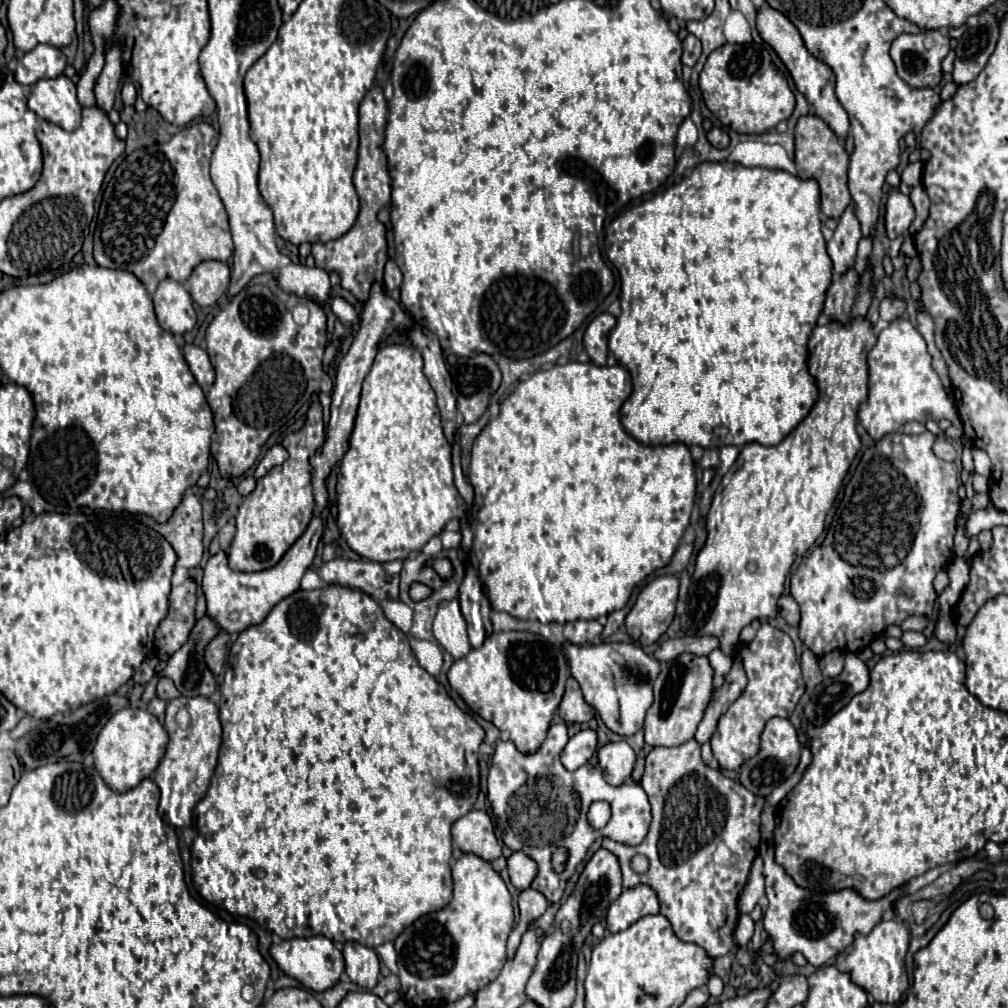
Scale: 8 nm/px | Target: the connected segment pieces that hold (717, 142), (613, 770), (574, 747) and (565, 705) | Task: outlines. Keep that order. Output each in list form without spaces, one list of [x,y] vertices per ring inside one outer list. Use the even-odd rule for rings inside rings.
[[[712,128],[712,130],[708,132],[708,140],[710,140],[710,144],[716,146],[716,148],[726,148],[726,146],[730,144],[730,138],[728,138],[726,130],[722,130],[722,128]]]
[[[608,742],[598,750],[598,764],[604,772],[604,778],[612,786],[620,786],[626,782],[634,768],[634,750],[628,742]]]
[[[580,730],[576,736],[568,740],[568,744],[562,750],[562,764],[566,770],[576,770],[584,766],[592,754],[596,752],[596,732],[592,730]]]
[[[572,676],[566,682],[566,692],[558,706],[558,714],[568,724],[574,724],[574,722],[582,724],[582,722],[588,722],[594,718],[594,708],[584,700],[582,690]]]

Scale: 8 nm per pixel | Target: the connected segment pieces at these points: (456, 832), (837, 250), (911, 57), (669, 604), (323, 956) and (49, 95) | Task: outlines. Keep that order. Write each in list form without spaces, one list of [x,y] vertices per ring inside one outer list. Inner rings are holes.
[[[470,810],[452,824],[452,840],[462,852],[480,856],[492,862],[502,856],[502,848],[494,836],[494,826],[484,810]]]
[[[848,206],[842,218],[838,220],[838,228],[834,230],[832,240],[828,242],[828,254],[834,262],[834,276],[842,276],[854,266],[860,238],[860,224],[854,216],[854,208]]]
[[[930,30],[930,48],[924,44],[926,32],[900,34],[890,48],[898,76],[914,88],[934,88],[942,80],[942,60],[950,52],[950,38]]]
[[[660,576],[646,584],[632,610],[628,612],[624,626],[626,634],[640,646],[654,644],[674,620],[674,606],[678,598],[678,578]]]
[[[310,936],[310,938],[290,938],[282,940],[280,944],[270,946],[270,956],[278,964],[278,968],[302,982],[312,992],[324,992],[336,984],[340,974],[344,972],[344,958],[342,952],[326,938],[326,936]]]
[[[64,74],[52,80],[38,80],[30,92],[28,108],[38,118],[52,122],[66,132],[76,130],[80,124],[82,106],[76,100],[76,86]]]

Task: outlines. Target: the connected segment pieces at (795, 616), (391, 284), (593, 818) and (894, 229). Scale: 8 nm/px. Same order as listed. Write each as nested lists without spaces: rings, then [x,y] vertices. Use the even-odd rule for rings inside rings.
[[[782,596],[778,600],[778,612],[790,626],[798,626],[800,610],[798,610],[798,604],[796,604],[796,600],[792,596]]]
[[[389,259],[384,268],[384,283],[387,290],[399,288],[403,280],[402,273],[397,264]]]
[[[594,802],[592,808],[588,810],[588,818],[590,818],[590,824],[594,828],[602,828],[604,822],[608,822],[609,815],[609,804],[607,802]]]
[[[894,190],[886,202],[886,234],[894,240],[908,232],[908,226],[914,220],[914,206],[908,194]]]

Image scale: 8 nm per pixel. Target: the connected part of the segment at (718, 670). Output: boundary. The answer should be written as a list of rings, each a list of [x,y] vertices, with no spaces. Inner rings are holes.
[[[712,650],[708,654],[708,660],[710,660],[710,666],[714,668],[714,690],[720,688],[720,684],[724,684],[724,676],[730,672],[730,666],[732,666],[732,658],[728,658],[726,654],[722,654],[722,650]]]

